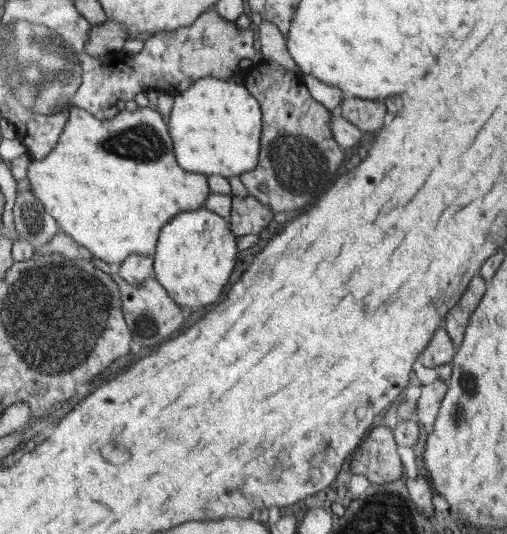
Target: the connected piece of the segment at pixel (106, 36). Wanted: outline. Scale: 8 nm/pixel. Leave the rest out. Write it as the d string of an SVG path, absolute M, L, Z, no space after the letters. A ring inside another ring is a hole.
M109 20L100 25L93 25L92 34L89 35L88 42L86 42L88 54L98 57L111 50L114 52L121 50L125 38L133 36L125 34L125 30L119 26L119 23Z

